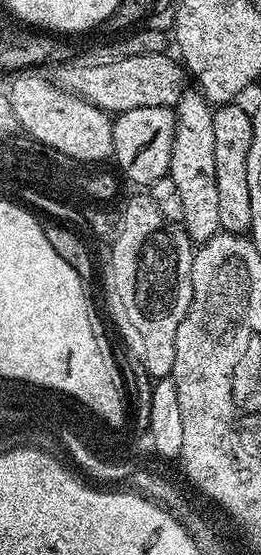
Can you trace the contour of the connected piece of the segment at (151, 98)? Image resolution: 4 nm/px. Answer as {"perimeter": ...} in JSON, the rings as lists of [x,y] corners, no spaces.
{"perimeter":[[[167,53],[129,55],[120,61],[96,60],[95,65],[75,64],[64,64],[60,68],[63,70],[57,75],[54,74],[55,84],[60,89],[74,93],[77,97],[85,98],[98,109],[103,109],[112,115],[133,111],[133,107],[165,107],[170,109],[182,99],[189,85],[189,77],[184,66],[174,56]]]}

